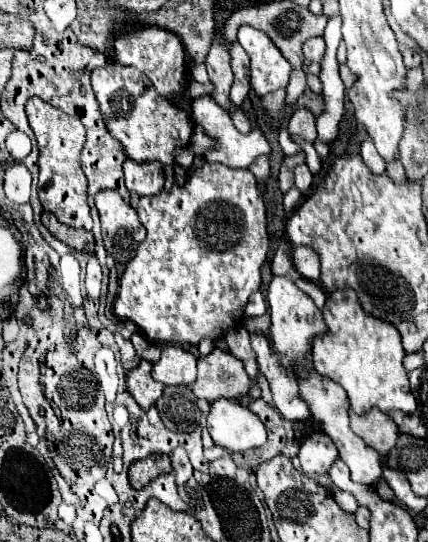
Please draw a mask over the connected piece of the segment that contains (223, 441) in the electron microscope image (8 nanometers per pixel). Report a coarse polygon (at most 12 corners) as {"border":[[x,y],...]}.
{"border":[[224,397],[210,407],[208,431],[228,451],[266,443],[264,423]]}

